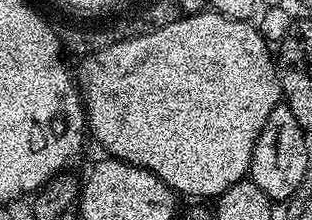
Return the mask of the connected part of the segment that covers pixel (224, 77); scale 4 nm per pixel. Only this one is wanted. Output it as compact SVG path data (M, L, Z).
M196 19L183 22L180 27L172 25L165 32L156 33L154 38L132 41L129 44L114 46L114 49L106 50L106 53L81 58L79 65L82 66L76 69L76 80L80 90L80 100L86 106L89 136L93 140L95 137L107 149L105 152L109 156L116 157L120 161L127 161L129 165L152 171L167 187L183 198L210 197L210 199L216 199L224 191L228 191L228 187L232 187L232 183L243 180L249 174L256 139L260 139L260 131L264 131L264 123L268 120L268 115L272 115L274 108L282 101L282 88L278 78L275 54L266 56L266 53L271 50L271 46L262 35L244 31L244 35L240 37L240 33L234 35L230 31L230 35L226 39L238 39L238 41L218 41L218 39L224 39L220 35L220 31L192 31L194 23L196 23Z

